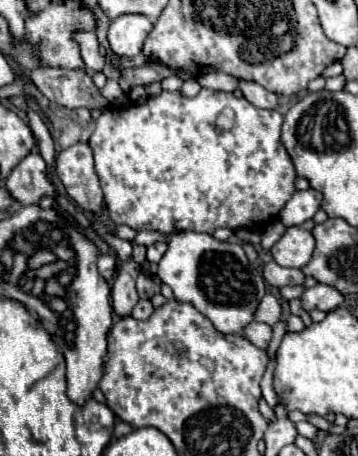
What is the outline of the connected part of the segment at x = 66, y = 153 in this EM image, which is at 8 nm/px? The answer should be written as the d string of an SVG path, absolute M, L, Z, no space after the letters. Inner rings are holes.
M78 142L62 150L56 156L56 176L64 182L68 198L72 198L84 212L100 216L106 210L90 144Z

